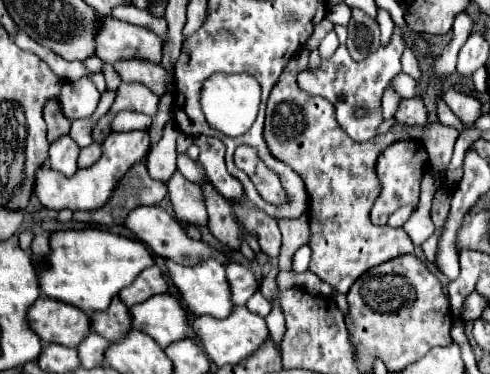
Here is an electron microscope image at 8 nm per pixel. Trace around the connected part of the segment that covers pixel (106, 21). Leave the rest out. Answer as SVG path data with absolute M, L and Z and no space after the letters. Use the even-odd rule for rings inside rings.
M99 16L99 36L95 36L95 56L109 64L123 58L143 58L159 64L161 38L145 26L135 26L113 16Z

